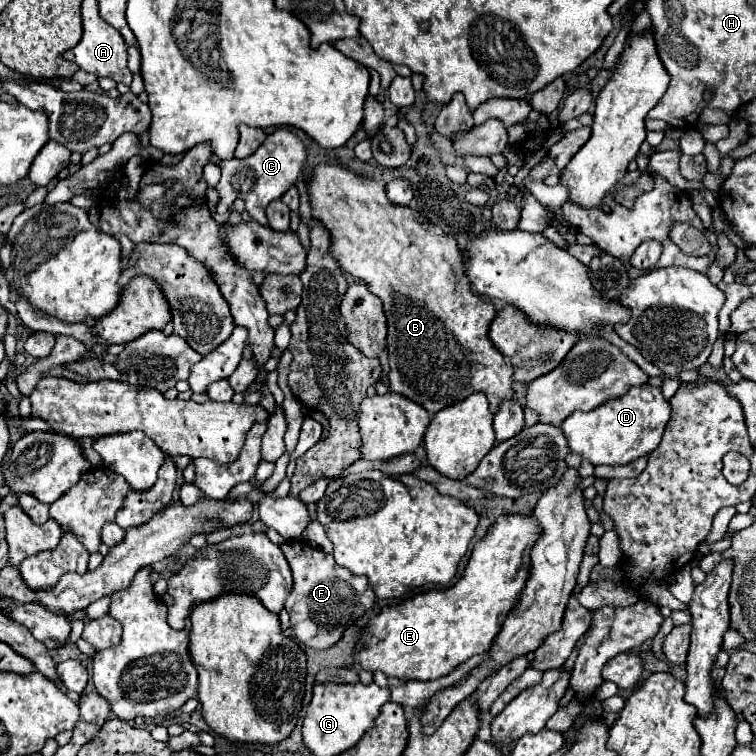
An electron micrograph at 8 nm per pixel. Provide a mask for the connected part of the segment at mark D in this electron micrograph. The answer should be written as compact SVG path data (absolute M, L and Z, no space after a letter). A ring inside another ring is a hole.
M649 384L631 387L625 395L605 401L593 411L575 411L563 423L563 435L571 451L581 453L593 465L627 465L643 455L649 455L661 441L671 407L665 401L661 388Z

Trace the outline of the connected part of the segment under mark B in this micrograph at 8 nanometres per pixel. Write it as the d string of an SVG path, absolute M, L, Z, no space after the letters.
M315 165L307 177L311 217L329 231L329 253L343 271L365 281L369 291L383 299L389 325L389 389L423 405L429 409L429 415L481 391L487 395L491 411L497 413L505 399L515 397L515 391L511 379L513 367L489 339L489 325L497 315L495 305L471 293L469 281L463 275L463 257L457 241L445 235L437 225L427 223L415 209L391 203L385 185L387 183L381 179L359 177L341 165Z

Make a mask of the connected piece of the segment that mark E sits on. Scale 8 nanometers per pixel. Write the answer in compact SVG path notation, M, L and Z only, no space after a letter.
M511 513L497 517L495 523L489 527L487 535L473 545L465 573L453 587L419 593L411 599L405 599L403 603L385 607L379 615L371 619L371 627L367 627L363 631L363 637L359 639L359 653L355 655L355 661L361 665L361 669L383 671L387 677L425 681L449 675L457 665L465 663L473 655L487 653L505 617L521 599L521 591L531 573L529 553L539 537L541 537L541 527L537 525L537 519L533 519L531 515Z

